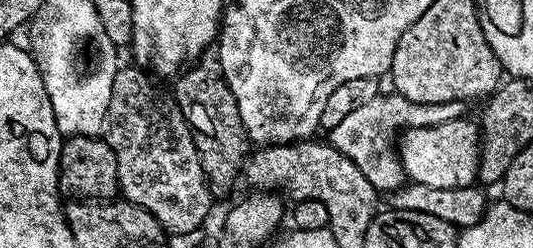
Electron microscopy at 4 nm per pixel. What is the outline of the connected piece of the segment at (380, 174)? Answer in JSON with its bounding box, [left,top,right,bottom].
[328,94,464,194]

